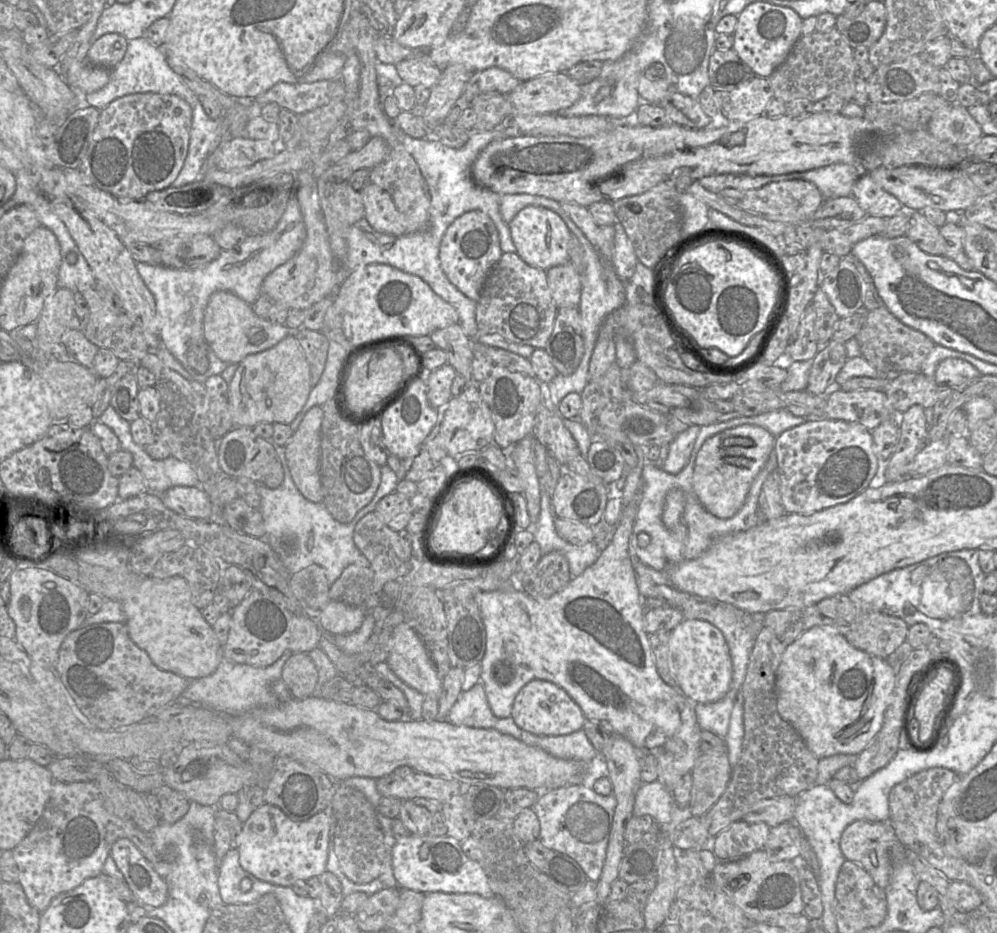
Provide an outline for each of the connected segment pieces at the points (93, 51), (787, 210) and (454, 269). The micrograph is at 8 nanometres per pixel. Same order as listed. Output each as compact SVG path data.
M104 34L90 44L87 62L112 69L123 59L127 45L128 40L121 34Z
M806 180L772 182L758 189L738 190L726 188L719 195L730 205L757 213L772 221L798 224L809 218L826 200L818 187Z
M478 210L466 212L456 218L447 228L439 248L440 264L445 275L473 301L480 298L484 282L502 254L494 222L487 214Z

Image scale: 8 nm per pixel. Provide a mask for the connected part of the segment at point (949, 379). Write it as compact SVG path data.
M946 358L938 364L934 380L939 387L957 387L980 376L971 363L959 358Z

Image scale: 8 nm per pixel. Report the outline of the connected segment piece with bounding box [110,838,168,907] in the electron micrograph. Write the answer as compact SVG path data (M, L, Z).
M127 838L118 839L111 847L110 856L124 876L138 905L160 907L168 899L168 885Z

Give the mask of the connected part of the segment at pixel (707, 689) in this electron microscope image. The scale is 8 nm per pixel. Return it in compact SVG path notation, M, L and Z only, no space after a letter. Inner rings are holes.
M684 619L671 631L669 667L683 695L697 704L717 702L730 689L733 666L728 644L722 632L705 620Z

